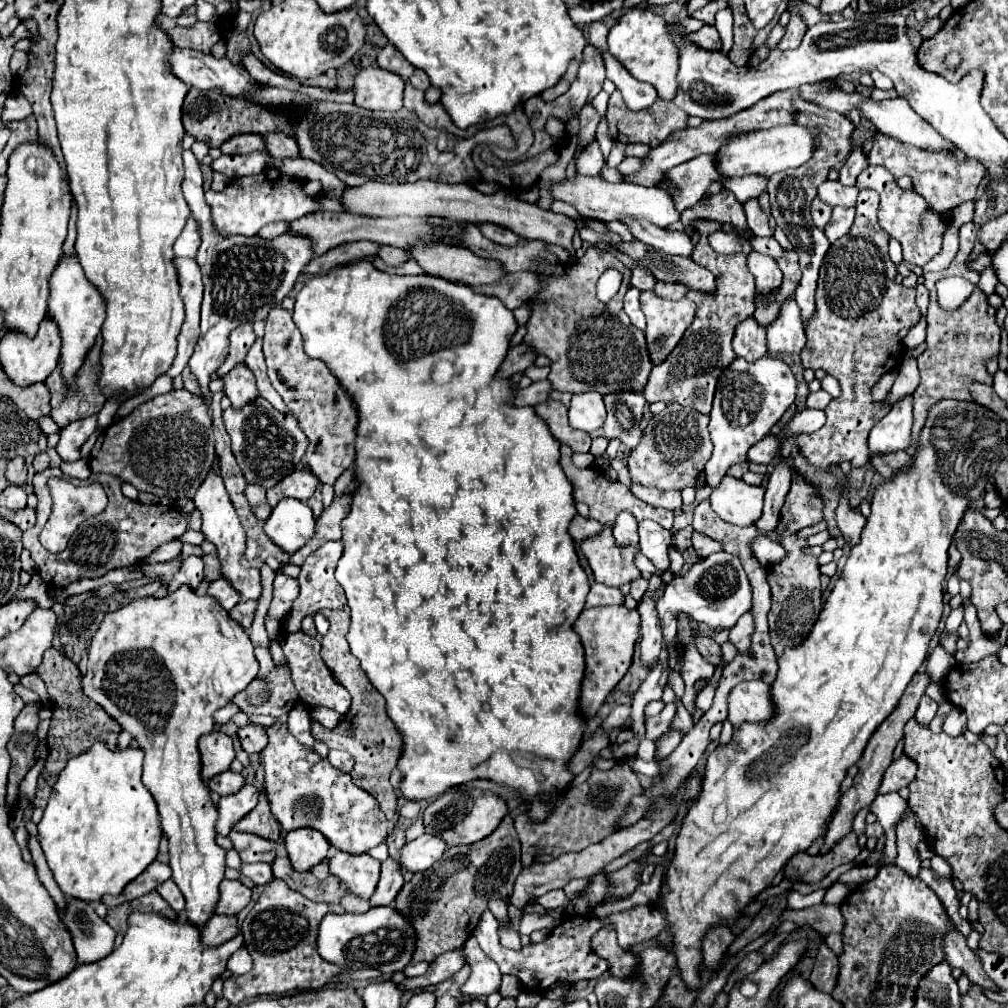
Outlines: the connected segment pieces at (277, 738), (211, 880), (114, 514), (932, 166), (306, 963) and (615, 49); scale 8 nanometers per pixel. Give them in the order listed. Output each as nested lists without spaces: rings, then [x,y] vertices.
[[[273,725],[267,729],[267,737],[269,743],[259,753],[265,769],[265,791],[271,813],[285,833],[299,827],[317,829],[335,849],[351,855],[367,853],[387,837],[387,817],[375,797],[353,785],[347,773],[335,769],[313,747],[301,745],[285,725]]]
[[[179,587],[175,593],[167,595],[167,597],[161,597],[161,599],[155,599],[155,597],[143,597],[143,599],[137,599],[125,607],[121,607],[119,611],[113,611],[113,613],[107,613],[105,619],[101,621],[97,633],[93,635],[91,639],[91,645],[89,645],[89,661],[87,661],[87,673],[83,675],[81,679],[81,689],[83,693],[95,701],[97,705],[101,705],[125,731],[129,731],[141,751],[145,753],[145,765],[143,765],[143,785],[149,789],[149,793],[153,795],[155,803],[157,803],[157,811],[159,811],[159,821],[161,821],[161,829],[163,833],[167,835],[169,839],[169,867],[173,869],[173,881],[175,885],[181,889],[183,897],[185,897],[185,917],[191,925],[195,927],[203,927],[215,913],[215,907],[217,907],[217,901],[219,901],[219,883],[223,881],[223,873],[225,873],[225,849],[221,849],[217,843],[215,843],[215,823],[217,823],[217,807],[211,803],[211,797],[209,797],[209,787],[203,783],[201,779],[201,759],[199,759],[199,749],[197,749],[197,741],[201,735],[205,733],[211,733],[213,729],[213,711],[217,711],[219,707],[227,705],[231,701],[231,697],[237,693],[237,691],[243,691],[257,675],[259,671],[259,663],[253,655],[253,643],[249,639],[249,635],[243,631],[243,627],[239,627],[237,623],[231,623],[231,617],[227,611],[223,611],[219,607],[219,603],[215,603],[215,599],[211,599],[209,595],[197,595],[195,591],[191,591],[189,587]]]
[[[47,469],[47,471],[35,473],[33,489],[35,489],[35,495],[39,499],[37,523],[35,523],[35,527],[31,527],[29,531],[23,533],[23,547],[29,549],[31,557],[37,563],[37,571],[39,571],[41,579],[51,587],[65,587],[65,585],[69,585],[71,581],[77,581],[77,579],[103,577],[107,571],[117,569],[117,567],[139,565],[157,547],[177,539],[179,535],[183,535],[187,531],[187,515],[183,515],[175,507],[143,505],[139,501],[131,501],[131,499],[123,497],[119,479],[111,479],[109,475],[93,475],[89,481],[101,477],[101,485],[103,485],[103,489],[109,497],[109,503],[107,503],[105,511],[87,519],[87,523],[81,523],[79,529],[75,531],[75,535],[71,537],[65,551],[49,553],[47,549],[41,547],[39,533],[41,533],[43,525],[47,523],[47,519],[51,515],[51,507],[53,507],[49,487],[47,487],[47,481],[51,477],[61,477],[63,479],[65,475],[61,473],[61,469]]]
[[[875,135],[875,145],[867,153],[869,165],[881,165],[891,171],[895,177],[909,175],[913,179],[915,191],[925,197],[929,207],[935,213],[951,211],[963,201],[975,201],[977,187],[985,177],[983,165],[977,159],[969,159],[967,163],[955,163],[955,159],[947,159],[947,155],[929,155],[927,151],[919,151],[917,147],[907,147],[895,139],[887,139],[885,135]]]
[[[275,879],[265,885],[253,909],[247,913],[241,935],[245,937],[245,947],[253,957],[253,969],[247,975],[229,977],[223,981],[223,997],[231,1005],[239,1005],[259,995],[283,995],[291,991],[321,989],[335,983],[335,977],[347,969],[327,963],[317,953],[317,929],[327,913],[343,913],[341,905],[335,903],[315,903],[291,891],[283,881]]]
[[[633,7],[627,9],[617,23],[609,29],[609,51],[625,65],[625,69],[639,81],[651,83],[659,99],[671,101],[677,93],[677,69],[679,69],[679,49],[675,47],[671,35],[667,33],[667,21],[649,9]]]

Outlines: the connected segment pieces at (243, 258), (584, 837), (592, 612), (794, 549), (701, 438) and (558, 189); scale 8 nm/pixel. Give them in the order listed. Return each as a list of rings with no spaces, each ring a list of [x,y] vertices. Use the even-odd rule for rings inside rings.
[[[183,151],[183,163],[185,163],[183,193],[185,193],[185,199],[193,211],[193,217],[197,221],[199,233],[201,233],[201,247],[197,251],[197,263],[201,267],[203,285],[205,285],[203,305],[201,305],[201,335],[199,335],[195,351],[189,359],[189,367],[191,367],[193,375],[199,379],[203,399],[209,401],[211,373],[217,371],[217,367],[229,355],[229,333],[243,323],[255,323],[259,319],[265,319],[273,307],[281,305],[283,297],[293,289],[299,275],[303,273],[303,267],[311,259],[311,249],[307,247],[307,239],[299,239],[299,235],[279,235],[271,241],[265,241],[257,235],[255,237],[223,237],[223,235],[219,235],[219,231],[215,229],[213,219],[211,219],[211,209],[203,197],[203,177],[201,177],[201,169],[199,169],[195,155],[191,151]]]
[[[619,761],[611,771],[593,769],[587,781],[571,787],[569,793],[557,803],[555,813],[547,821],[531,823],[525,813],[517,815],[515,829],[521,841],[523,865],[529,867],[531,863],[547,863],[549,859],[555,859],[563,853],[581,851],[587,845],[603,841],[613,833],[613,827],[619,815],[623,815],[623,811],[627,809],[629,799],[633,795],[639,795],[639,791],[643,791],[643,787],[637,775],[625,765],[625,761]]]
[[[625,605],[611,607],[591,607],[583,609],[577,621],[573,623],[575,633],[581,637],[585,647],[585,679],[581,687],[581,711],[585,717],[593,717],[603,705],[605,697],[613,691],[613,687],[623,679],[633,661],[635,641],[639,637],[639,613],[627,609]]]
[[[789,535],[789,537],[777,537],[775,541],[785,549],[785,557],[767,567],[767,581],[771,585],[771,609],[767,619],[773,649],[777,655],[783,655],[785,647],[795,647],[809,635],[813,623],[819,617],[819,609],[823,607],[821,583],[819,583],[821,573],[817,557],[805,553],[805,549],[809,547],[805,539]]]
[[[667,403],[663,413],[651,417],[639,445],[629,451],[627,467],[631,481],[647,487],[677,491],[695,487],[695,481],[699,473],[703,473],[703,467],[713,451],[707,423],[709,415],[701,415],[693,407],[681,407],[679,403]]]
[[[565,177],[561,183],[551,185],[551,197],[571,203],[579,213],[587,219],[595,221],[617,221],[619,215],[637,215],[643,219],[651,219],[651,223],[659,227],[667,227],[679,221],[679,211],[675,211],[671,197],[657,187],[639,187],[633,183],[609,183],[601,177]]]

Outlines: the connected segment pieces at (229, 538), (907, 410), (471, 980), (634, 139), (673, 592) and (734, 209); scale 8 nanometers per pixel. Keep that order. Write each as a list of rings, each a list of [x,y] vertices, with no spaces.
[[[211,471],[199,491],[193,497],[195,507],[203,515],[203,535],[209,543],[217,547],[217,557],[221,563],[221,577],[229,581],[229,585],[241,595],[241,601],[249,599],[259,599],[261,595],[261,577],[259,569],[251,569],[249,565],[243,563],[243,551],[245,551],[245,531],[239,523],[239,517],[235,515],[235,509],[231,507],[231,501],[227,499],[227,491],[223,487],[223,481],[219,477],[219,471]]]
[[[911,395],[899,399],[891,411],[871,429],[869,453],[885,455],[895,451],[907,451],[911,445]]]
[[[469,935],[461,951],[465,955],[465,965],[471,969],[467,981],[461,985],[461,995],[485,997],[499,991],[501,971],[491,963],[491,959],[487,959],[487,955],[483,955],[481,947],[475,943],[475,935]]]
[[[615,89],[611,99],[609,99],[609,107],[607,107],[607,125],[609,125],[609,133],[613,135],[613,139],[623,139],[627,143],[645,143],[649,147],[657,147],[659,143],[663,143],[673,131],[679,131],[683,127],[687,127],[687,113],[681,111],[681,113],[669,113],[669,107],[665,107],[667,103],[663,101],[657,101],[653,103],[651,107],[635,113],[631,111],[621,93]]]
[[[725,551],[713,553],[695,565],[691,565],[683,575],[677,575],[667,587],[665,595],[657,599],[657,613],[661,617],[661,630],[666,647],[677,635],[675,617],[679,613],[687,613],[695,617],[699,623],[707,623],[711,629],[731,629],[739,621],[743,613],[751,609],[751,585],[743,571],[743,565],[735,555],[727,555]]]
[[[727,189],[713,195],[707,203],[697,203],[697,205],[693,205],[693,207],[689,207],[681,213],[681,223],[685,227],[683,229],[685,233],[689,233],[689,223],[697,217],[707,217],[707,219],[713,219],[713,221],[719,221],[719,223],[729,223],[735,229],[737,237],[749,235],[743,205]]]

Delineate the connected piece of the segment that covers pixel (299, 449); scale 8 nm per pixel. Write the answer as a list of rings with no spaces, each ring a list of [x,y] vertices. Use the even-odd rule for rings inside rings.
[[[263,397],[255,399],[251,405],[235,411],[227,409],[223,413],[225,429],[231,437],[231,449],[241,467],[247,483],[257,483],[265,489],[277,485],[283,477],[295,471],[295,467],[303,461],[305,449],[309,445],[307,435],[299,429],[299,421],[291,413],[279,413],[271,403]]]

